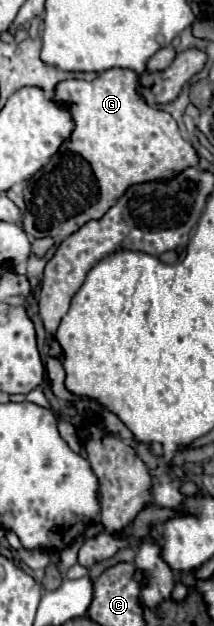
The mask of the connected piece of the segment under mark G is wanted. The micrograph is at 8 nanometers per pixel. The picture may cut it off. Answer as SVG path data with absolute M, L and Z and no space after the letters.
M108 69L92 81L60 81L50 99L58 107L68 105L74 121L74 131L60 145L58 153L52 155L52 159L24 185L22 197L26 201L26 213L22 217L22 229L32 239L52 237L56 243L60 243L86 221L100 219L122 197L128 185L154 179L170 179L182 169L198 165L198 155L194 147L180 135L174 117L158 107L148 105L142 99L138 91L138 73L132 69Z

